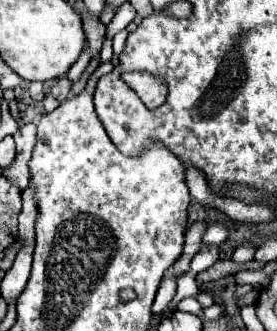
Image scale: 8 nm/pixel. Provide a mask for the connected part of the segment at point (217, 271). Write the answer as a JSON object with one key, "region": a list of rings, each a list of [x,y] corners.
{"region":[[[217,260],[209,270],[199,272],[195,280],[197,280],[199,286],[203,286],[203,284],[215,282],[215,280],[219,280],[219,278],[225,278],[225,276],[229,276],[229,274],[237,274],[239,270],[241,270],[241,268],[239,268],[235,262],[231,262],[231,260]]]}

